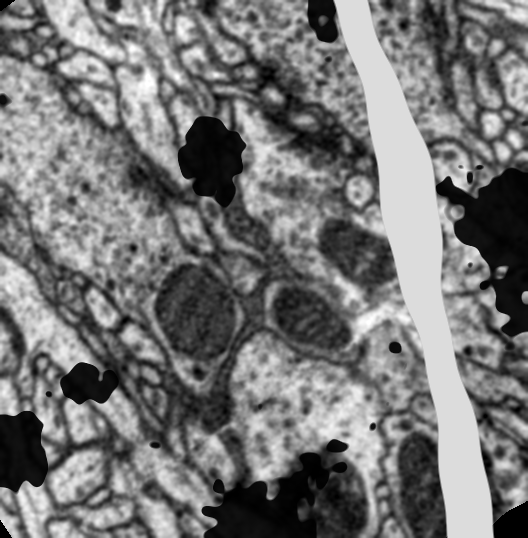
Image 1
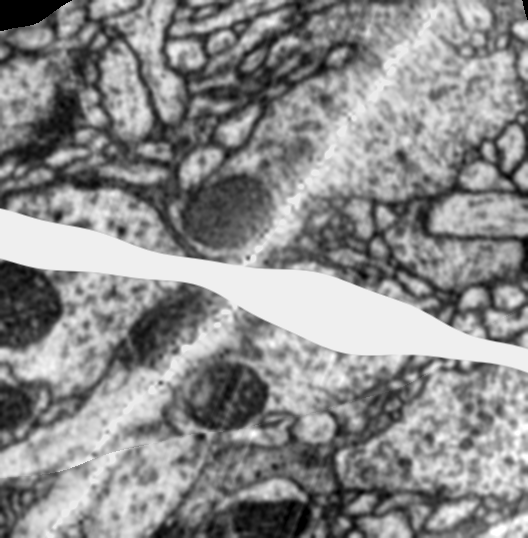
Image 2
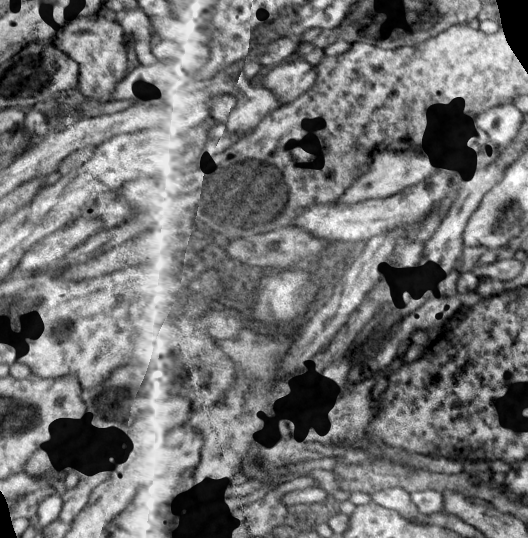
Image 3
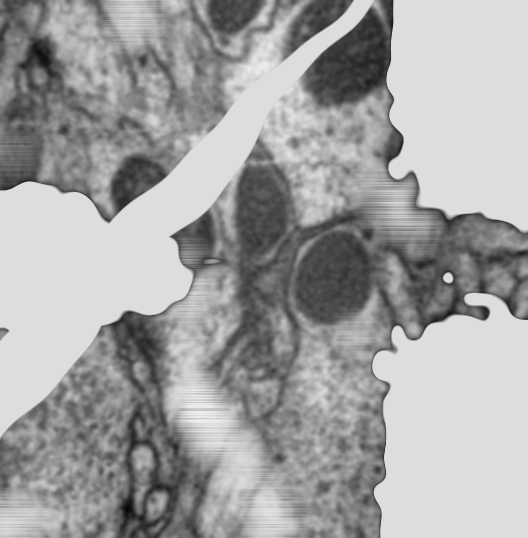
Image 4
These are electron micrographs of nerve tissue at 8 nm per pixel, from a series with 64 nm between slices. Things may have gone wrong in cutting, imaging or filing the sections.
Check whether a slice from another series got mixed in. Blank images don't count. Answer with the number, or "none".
none

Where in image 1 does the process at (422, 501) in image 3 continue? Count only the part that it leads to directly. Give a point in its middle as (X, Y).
(475, 38)

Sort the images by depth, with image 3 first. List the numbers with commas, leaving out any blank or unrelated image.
3, 1, 4, 2

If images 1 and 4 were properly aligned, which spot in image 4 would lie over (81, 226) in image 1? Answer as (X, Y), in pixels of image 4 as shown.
(375, 420)

